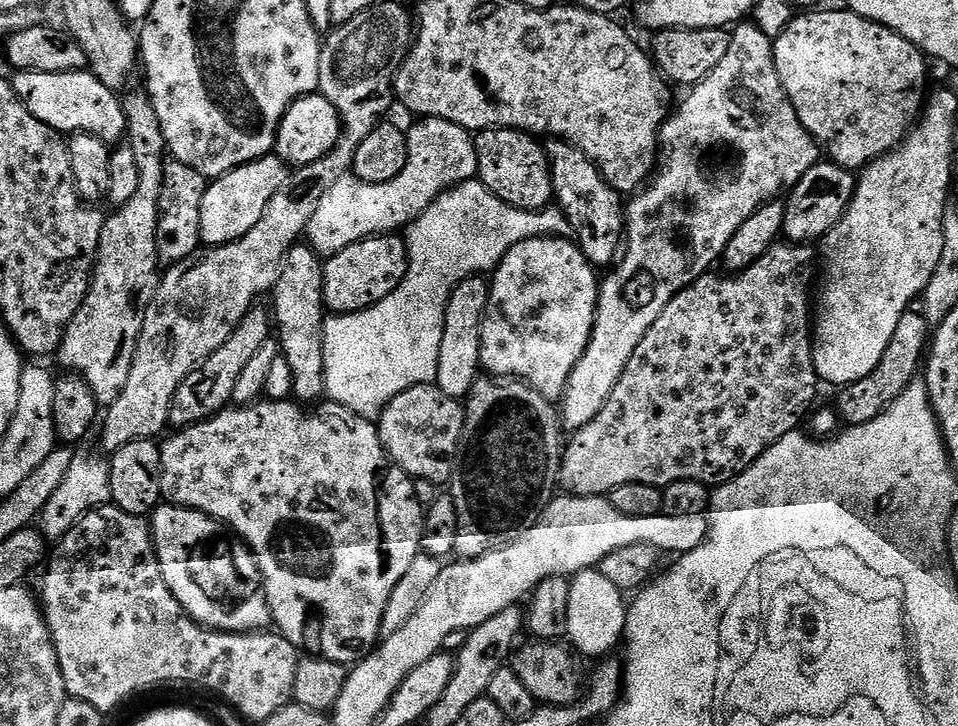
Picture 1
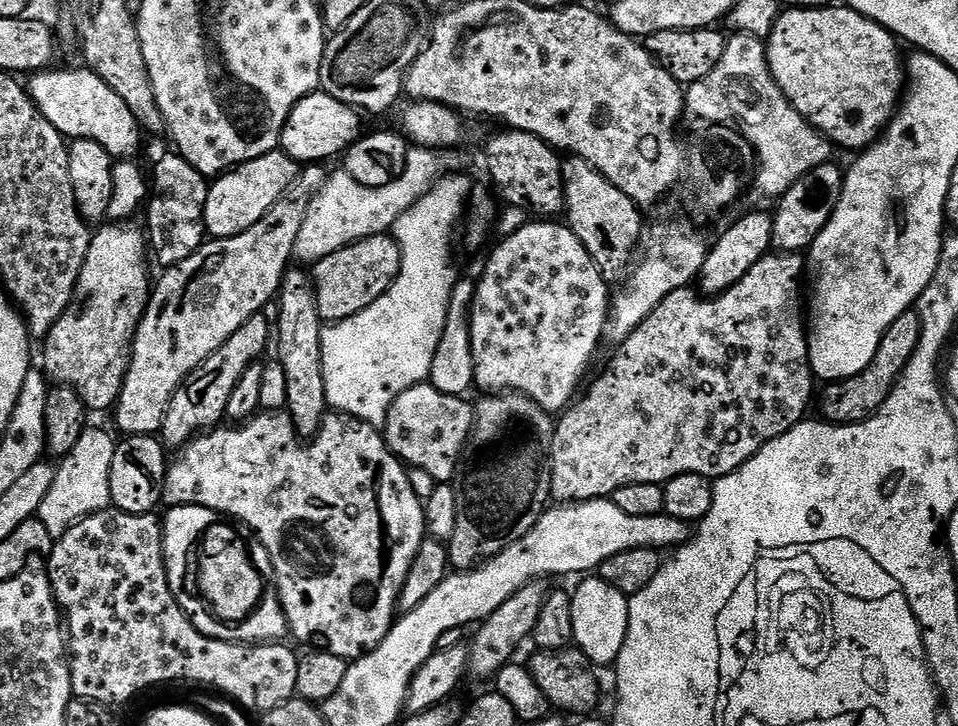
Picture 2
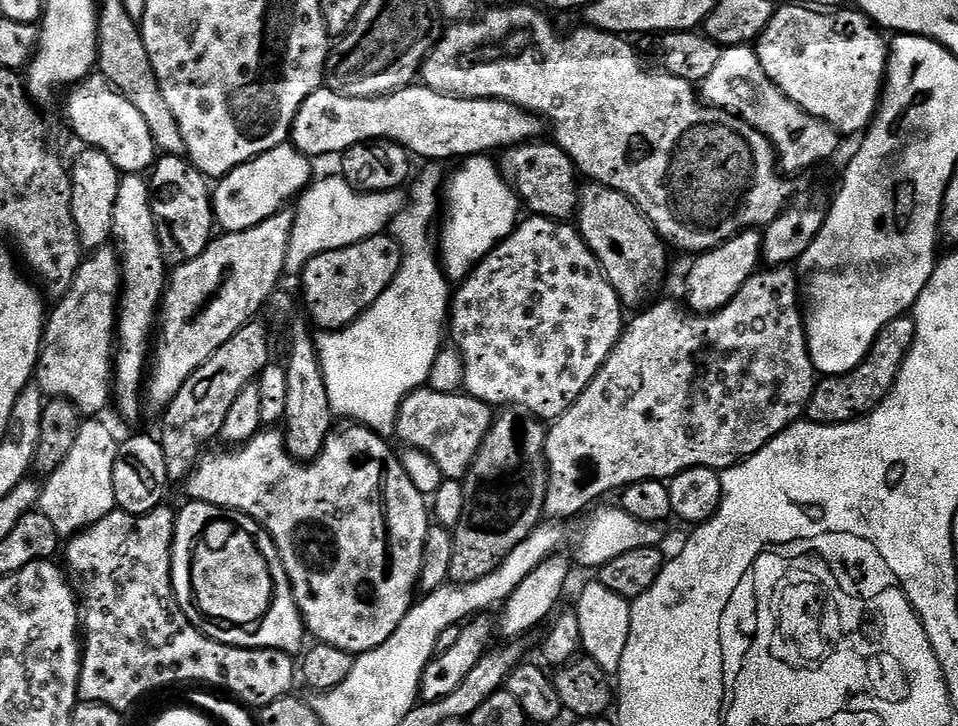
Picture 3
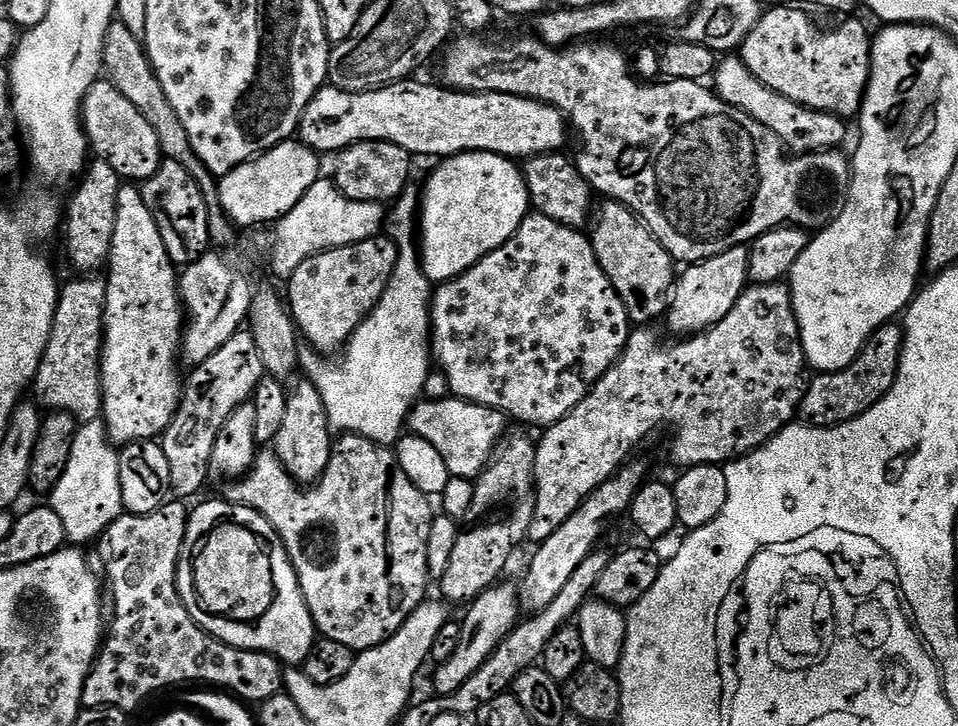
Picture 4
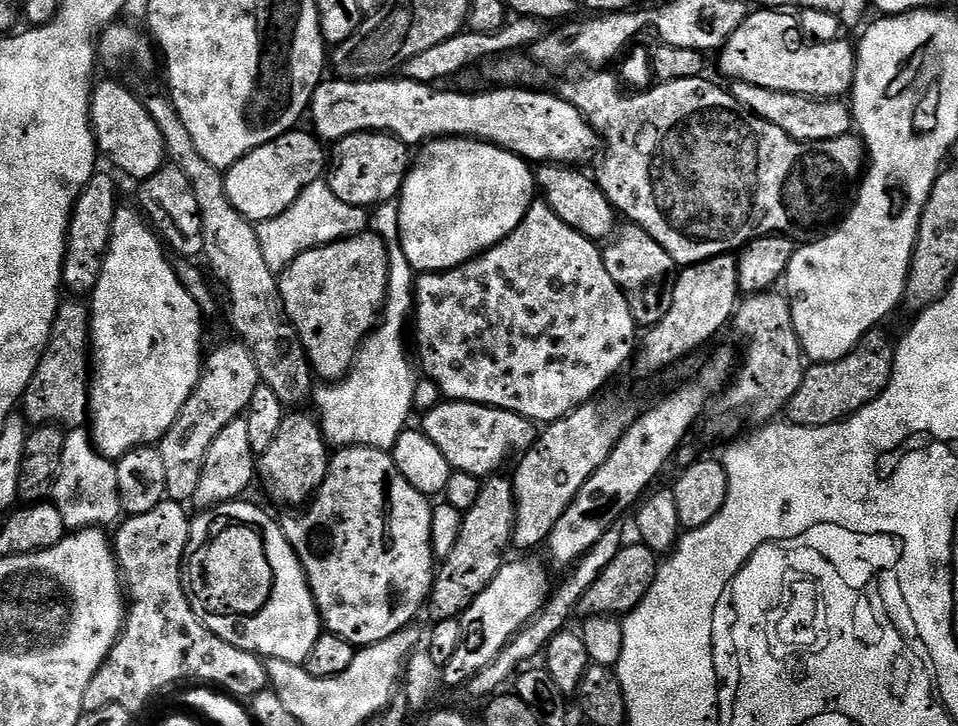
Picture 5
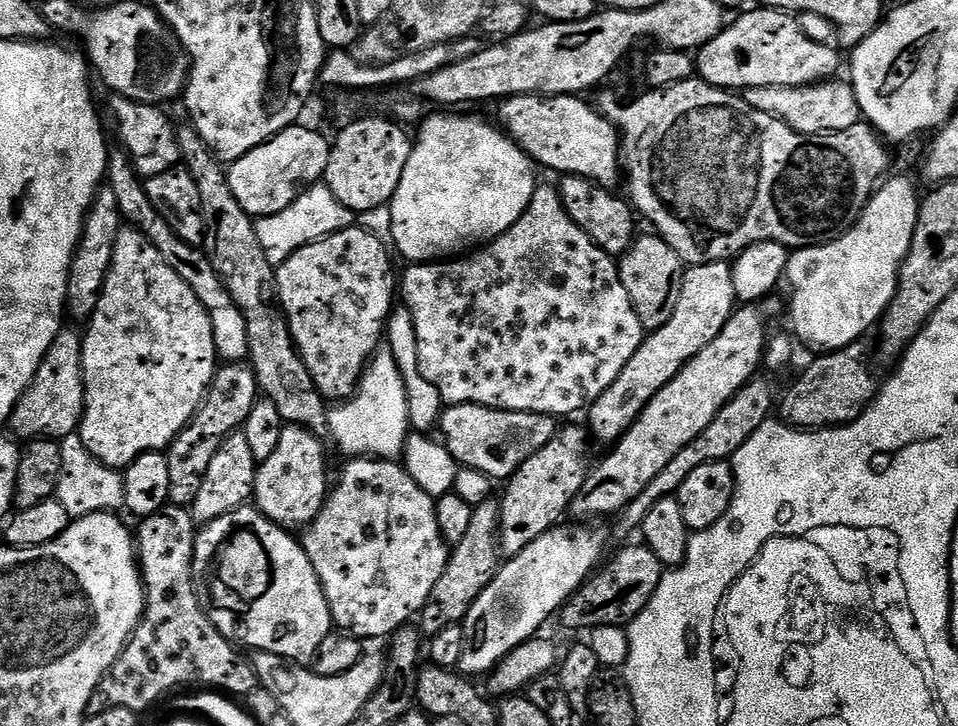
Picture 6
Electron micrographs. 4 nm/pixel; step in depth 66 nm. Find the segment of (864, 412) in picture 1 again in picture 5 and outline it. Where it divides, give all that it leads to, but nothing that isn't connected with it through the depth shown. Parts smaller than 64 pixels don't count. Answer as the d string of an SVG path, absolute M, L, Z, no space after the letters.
M877 326L856 343L856 348L842 359L825 364L813 363L798 386L798 394L790 398L786 416L791 423L807 428L830 426L849 420L854 414L870 406L886 390L896 361L897 341L887 332L887 327Z

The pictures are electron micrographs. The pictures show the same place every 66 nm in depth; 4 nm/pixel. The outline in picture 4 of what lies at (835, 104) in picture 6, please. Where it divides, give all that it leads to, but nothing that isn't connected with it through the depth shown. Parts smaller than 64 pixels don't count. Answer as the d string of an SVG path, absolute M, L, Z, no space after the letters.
M732 54L717 63L714 73L714 91L727 104L750 114L762 126L766 126L778 137L785 149L792 154L805 152L823 152L836 150L841 147L848 128L839 116L832 116L829 112L816 112L813 108L804 108L790 98L770 90L745 66L739 55Z

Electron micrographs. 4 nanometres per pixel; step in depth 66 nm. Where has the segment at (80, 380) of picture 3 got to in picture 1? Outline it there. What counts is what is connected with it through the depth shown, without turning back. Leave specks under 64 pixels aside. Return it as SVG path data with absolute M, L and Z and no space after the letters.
M147 87L131 88L123 93L122 103L128 123L126 147L134 150L134 162L140 171L137 189L128 202L119 205L116 213L105 219L100 255L96 257L96 271L92 274L88 297L76 317L66 325L58 353L64 370L83 376L102 406L118 402L122 390L126 390L146 310L152 305L162 279L156 254L156 231L166 145Z

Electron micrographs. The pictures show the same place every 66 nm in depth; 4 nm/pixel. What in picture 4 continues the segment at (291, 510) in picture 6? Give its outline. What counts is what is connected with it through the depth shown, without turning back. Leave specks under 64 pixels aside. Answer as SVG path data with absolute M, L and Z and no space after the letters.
M300 379L288 388L286 414L274 441L274 451L282 466L297 484L312 486L319 480L332 457L334 433L328 424L326 402L322 402L322 394L318 394L311 380Z

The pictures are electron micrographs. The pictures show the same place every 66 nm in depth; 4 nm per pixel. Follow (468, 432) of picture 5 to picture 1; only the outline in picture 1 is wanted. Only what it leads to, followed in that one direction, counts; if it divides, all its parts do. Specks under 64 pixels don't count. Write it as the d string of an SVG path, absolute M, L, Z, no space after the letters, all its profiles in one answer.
M420 384L417 388L398 394L378 417L380 444L387 450L392 463L411 476L413 481L425 480L437 486L447 485L452 479L454 465L458 459L458 438L462 434L463 425L463 403L442 394L442 390L432 384Z

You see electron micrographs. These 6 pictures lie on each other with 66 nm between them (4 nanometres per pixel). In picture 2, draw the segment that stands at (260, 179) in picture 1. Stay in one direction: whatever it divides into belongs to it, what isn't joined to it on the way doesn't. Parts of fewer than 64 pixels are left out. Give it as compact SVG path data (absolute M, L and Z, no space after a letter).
M283 150L267 152L250 162L240 164L213 179L208 189L204 207L204 230L209 237L225 240L242 234L282 198L282 190L294 182L298 171L297 161L290 159Z

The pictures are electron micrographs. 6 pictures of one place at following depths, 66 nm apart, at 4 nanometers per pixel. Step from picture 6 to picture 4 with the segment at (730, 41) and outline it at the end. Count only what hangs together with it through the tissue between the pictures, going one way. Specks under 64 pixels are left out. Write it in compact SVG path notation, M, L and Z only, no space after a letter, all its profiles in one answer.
M771 8L738 49L744 64L770 90L804 108L855 117L864 102L872 65L872 41L860 20L848 20L823 32L800 8Z

